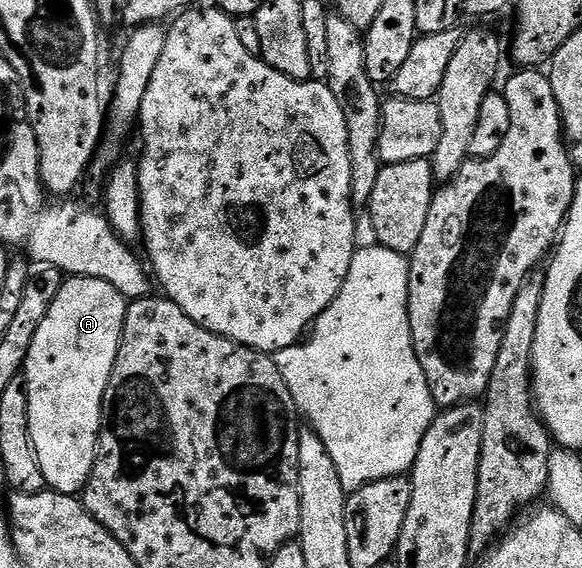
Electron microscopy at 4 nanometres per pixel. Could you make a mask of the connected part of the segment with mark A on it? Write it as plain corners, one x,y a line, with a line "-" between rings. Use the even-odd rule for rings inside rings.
69,276
64,282
62,291
54,299
50,311
46,311
46,319
42,319
42,327
38,327
38,335
34,335
34,343
30,343
30,355
24,361
23,379
28,387
28,402
30,403
30,439
34,443
34,451
38,451
38,463
42,467
42,475
46,475
48,489
53,493
79,494
90,479
92,468
96,462
96,446
100,440
100,412
104,406
106,383
110,383
110,375
114,371
114,363
118,355
120,340
124,334
124,320
128,310
128,301
110,283
102,279

